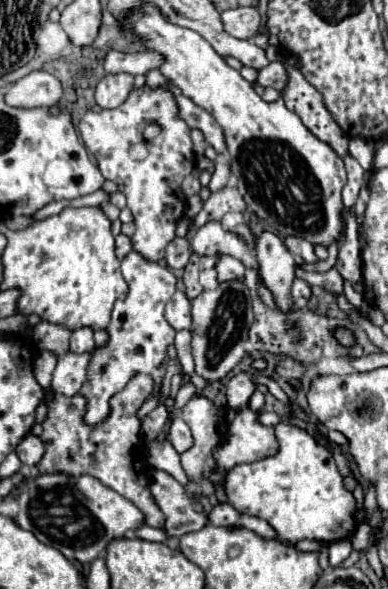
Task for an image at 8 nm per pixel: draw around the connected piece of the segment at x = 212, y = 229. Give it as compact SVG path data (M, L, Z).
M210 221L210 225L204 225L202 229L192 229L188 241L198 255L230 255L240 259L244 267L258 271L258 259L248 243L240 235L226 231L220 221Z

